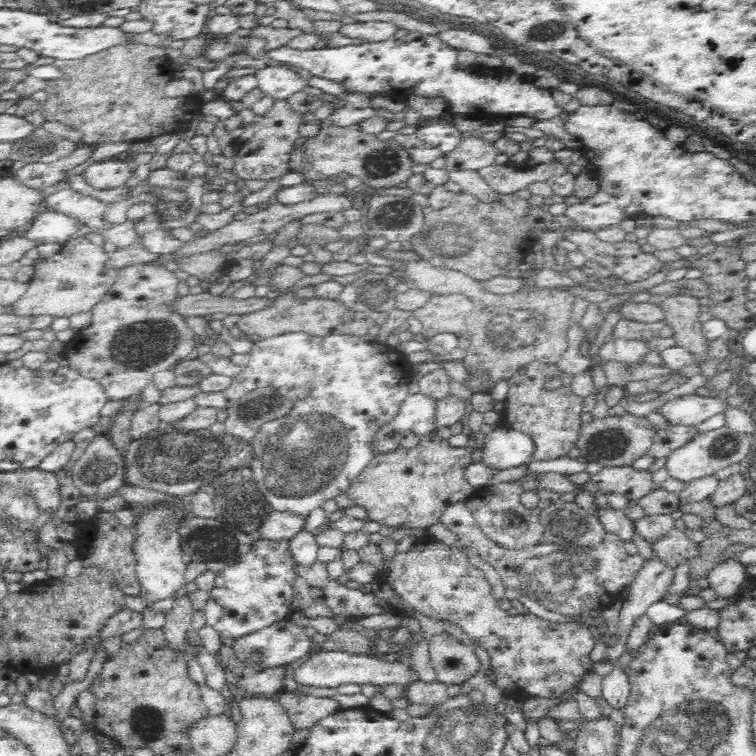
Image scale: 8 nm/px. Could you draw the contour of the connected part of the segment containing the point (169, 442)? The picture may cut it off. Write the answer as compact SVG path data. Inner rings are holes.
M216 420L200 430L176 428L172 422L162 422L147 436L130 442L124 460L127 484L190 497L224 474L251 468L254 447L249 440L226 431L221 421Z

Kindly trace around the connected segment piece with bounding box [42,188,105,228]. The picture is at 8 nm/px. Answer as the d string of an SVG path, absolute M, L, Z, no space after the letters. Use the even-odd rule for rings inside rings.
M62 188L42 200L42 207L46 209L58 210L58 212L66 212L70 216L74 216L76 220L84 222L84 226L102 226L102 212L104 212L105 204L96 198L88 198L82 196L78 192L74 192L68 188Z

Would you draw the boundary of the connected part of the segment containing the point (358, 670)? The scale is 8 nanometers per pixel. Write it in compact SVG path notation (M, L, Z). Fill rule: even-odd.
M322 652L314 658L309 658L306 662L290 672L290 680L296 682L297 686L304 688L338 688L344 684L377 684L381 686L408 685L414 682L415 676L407 670L406 664L387 663L377 659L373 654L350 654L347 652Z

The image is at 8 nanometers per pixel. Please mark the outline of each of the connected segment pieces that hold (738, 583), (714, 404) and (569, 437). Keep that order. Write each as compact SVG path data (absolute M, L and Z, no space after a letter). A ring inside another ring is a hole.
M733 560L716 565L707 576L708 588L714 592L716 598L732 598L742 588L746 576L744 565Z
M694 393L668 398L662 404L658 404L654 412L666 418L667 422L695 426L719 412L724 412L724 408L726 406L723 406L720 401Z
M540 361L528 363L522 372L518 372L508 380L510 387L506 398L507 408L502 412L502 425L514 427L516 430L525 432L534 439L536 450L533 460L548 460L565 457L578 434L580 413L584 410L583 398L572 393L573 376L569 372L562 371L558 365L546 364ZM550 374L563 378L564 386L557 392L542 391L542 380Z

